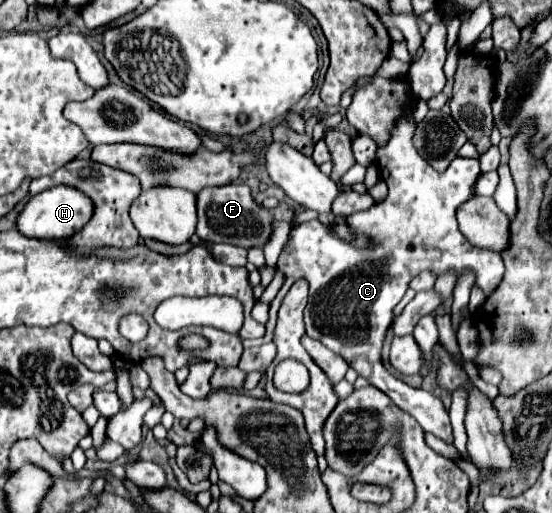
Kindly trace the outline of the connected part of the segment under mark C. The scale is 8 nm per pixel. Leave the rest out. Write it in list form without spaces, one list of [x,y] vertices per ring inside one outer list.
[[[407,113],[399,119],[399,123],[393,129],[393,137],[389,139],[389,143],[385,147],[377,149],[377,165],[381,171],[383,181],[389,187],[389,195],[385,201],[375,203],[371,209],[367,211],[359,211],[347,217],[351,231],[359,231],[359,235],[367,235],[371,239],[375,239],[375,243],[369,249],[361,249],[355,247],[343,239],[339,239],[337,235],[331,235],[331,231],[327,231],[327,227],[323,227],[323,223],[319,221],[309,221],[309,223],[301,223],[293,233],[291,233],[291,253],[281,253],[277,267],[285,273],[285,285],[282,285],[279,293],[271,302],[269,319],[266,323],[265,335],[255,344],[262,345],[273,340],[273,332],[277,322],[278,311],[285,295],[295,281],[299,279],[307,279],[309,281],[309,305],[305,309],[305,325],[307,325],[307,335],[321,341],[325,347],[329,347],[331,351],[343,355],[347,359],[347,363],[361,375],[365,377],[371,385],[375,385],[377,389],[381,389],[383,393],[387,393],[391,397],[391,401],[407,411],[409,415],[413,415],[417,419],[417,423],[437,435],[439,439],[453,443],[453,429],[451,429],[451,421],[449,421],[449,413],[443,407],[443,403],[429,391],[423,389],[415,389],[407,383],[403,383],[401,379],[395,379],[393,373],[389,373],[381,361],[381,347],[383,347],[383,339],[385,333],[393,321],[393,307],[403,299],[411,279],[423,271],[435,271],[437,275],[447,271],[447,269],[455,269],[457,275],[471,267],[477,273],[477,287],[481,287],[485,291],[485,295],[489,297],[495,287],[501,283],[503,279],[503,261],[501,255],[497,251],[491,249],[481,249],[475,247],[467,241],[467,237],[459,231],[457,227],[457,217],[455,211],[461,203],[465,203],[467,199],[475,197],[475,183],[481,175],[479,169],[479,161],[477,159],[467,159],[467,157],[457,157],[455,161],[451,161],[449,169],[443,173],[437,173],[413,147],[413,135],[415,135],[415,123],[413,123],[413,115]]]

